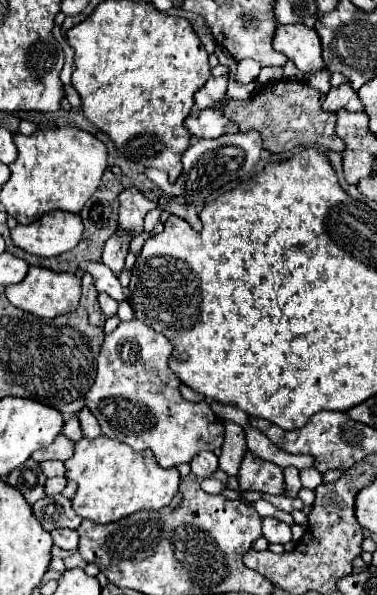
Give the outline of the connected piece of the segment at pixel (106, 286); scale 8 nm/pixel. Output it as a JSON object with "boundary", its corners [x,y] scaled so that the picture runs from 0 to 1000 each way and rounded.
{"boundary":[[[236,439],[236,442],[220,442],[220,445],[215,445],[215,455],[231,455],[231,459],[247,462],[247,469],[252,469],[252,482],[257,482],[263,489],[289,492],[310,509],[332,506],[326,482],[321,482],[316,469],[294,459],[294,452],[284,452],[284,445]]]}

